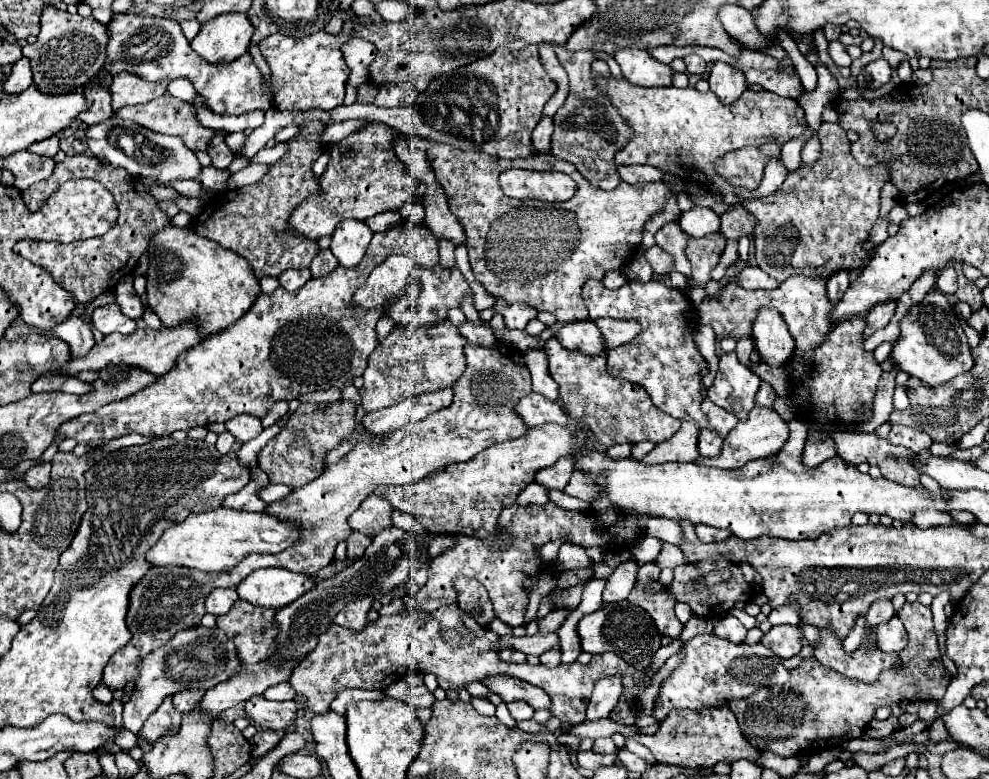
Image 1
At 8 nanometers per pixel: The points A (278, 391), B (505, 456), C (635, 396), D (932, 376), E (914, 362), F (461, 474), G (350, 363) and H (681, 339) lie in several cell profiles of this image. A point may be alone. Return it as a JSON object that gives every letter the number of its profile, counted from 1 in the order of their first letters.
{"A":1,"B":2,"C":3,"D":4,"E":4,"F":2,"G":1,"H":5}

